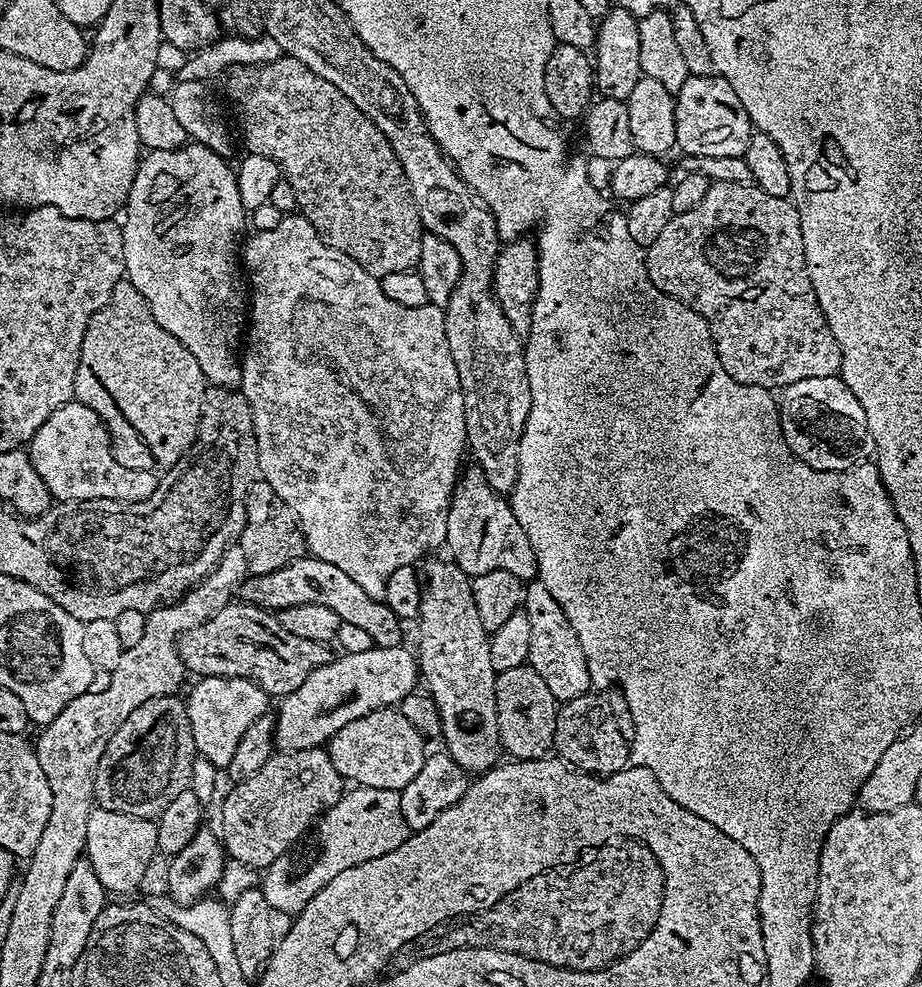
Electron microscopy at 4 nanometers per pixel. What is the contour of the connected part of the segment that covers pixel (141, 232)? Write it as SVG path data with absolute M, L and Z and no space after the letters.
M189 142L182 148L174 150L151 150L141 159L136 166L134 182L128 191L126 207L123 209L122 217L122 250L124 251L124 270L126 279L134 286L138 286L138 294L146 298L158 326L166 330L175 340L182 342L190 354L202 366L202 374L209 385L220 388L236 388L240 382L240 370L238 367L238 357L242 352L242 337L246 332L246 321L250 316L250 292L246 287L246 276L242 271L242 260L238 255L238 245L241 243L240 231L246 228L246 210L242 206L242 194L238 194L236 185L236 173L233 165L228 165L229 161L220 156L214 150L207 148L205 144Z

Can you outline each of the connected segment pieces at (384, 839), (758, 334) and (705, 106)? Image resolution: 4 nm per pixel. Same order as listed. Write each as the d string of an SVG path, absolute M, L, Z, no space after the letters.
M357 785L347 789L334 806L327 809L316 826L320 840L320 850L312 860L312 865L301 876L292 876L292 868L287 859L281 858L272 863L263 873L262 887L266 902L274 910L295 917L342 870L358 866L358 862L368 862L370 858L381 857L408 839L410 829L402 815L400 794L378 787Z
M715 181L709 183L706 190L706 198L694 206L694 210L678 212L670 222L666 222L666 230L658 234L652 243L647 245L646 259L648 261L648 273L668 296L674 296L677 300L683 300L685 304L695 312L701 312L712 328L712 337L716 340L716 349L722 358L722 366L726 366L728 373L735 380L743 384L757 384L769 390L783 390L794 382L802 382L802 378L826 378L835 376L840 370L840 345L828 328L828 319L820 309L816 301L816 291L812 285L812 279L808 277L808 263L804 260L804 235L802 234L802 212L799 207L791 204L788 196L775 196L766 194L754 182L742 183L738 181Z
M719 74L711 76L690 76L686 82L682 82L682 90L675 92L676 97L676 148L685 157L689 156L709 156L710 158L734 158L743 156L750 146L750 138L754 131L754 125L750 114L746 114L746 106L742 106L742 101L738 94L734 94L734 86L726 82L726 78Z

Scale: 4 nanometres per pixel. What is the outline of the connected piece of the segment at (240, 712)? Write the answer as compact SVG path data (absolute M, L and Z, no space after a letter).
M205 676L195 682L192 693L186 696L194 746L197 753L215 768L227 769L230 758L234 758L234 750L238 750L238 742L242 742L242 734L254 726L259 716L269 711L270 697L255 680L237 676Z

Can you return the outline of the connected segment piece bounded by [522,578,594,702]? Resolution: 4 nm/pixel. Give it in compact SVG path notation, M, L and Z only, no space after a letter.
M537 578L524 589L522 611L530 618L530 654L527 663L538 674L558 702L573 700L584 696L593 687L594 677L586 662L586 654L582 652L582 642L578 642L578 634L574 634L574 626L566 618L562 606L558 606L558 598L546 590L546 586Z

